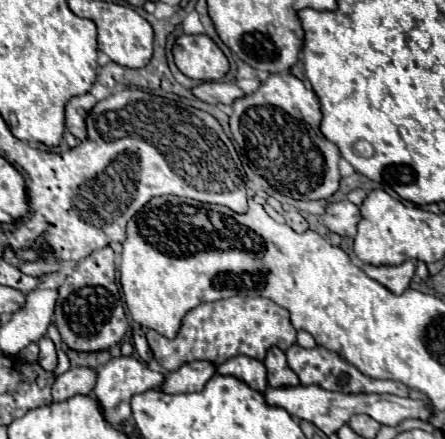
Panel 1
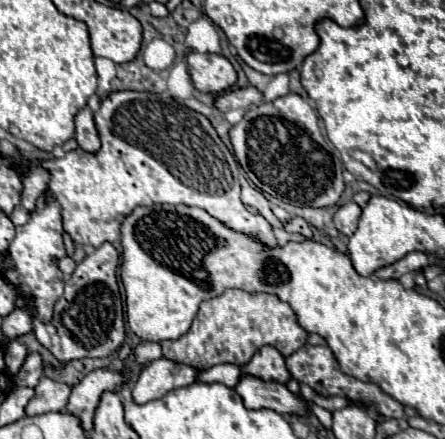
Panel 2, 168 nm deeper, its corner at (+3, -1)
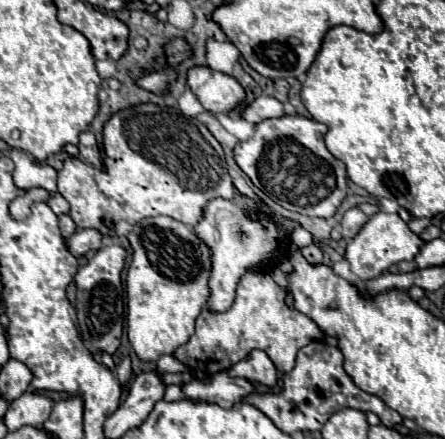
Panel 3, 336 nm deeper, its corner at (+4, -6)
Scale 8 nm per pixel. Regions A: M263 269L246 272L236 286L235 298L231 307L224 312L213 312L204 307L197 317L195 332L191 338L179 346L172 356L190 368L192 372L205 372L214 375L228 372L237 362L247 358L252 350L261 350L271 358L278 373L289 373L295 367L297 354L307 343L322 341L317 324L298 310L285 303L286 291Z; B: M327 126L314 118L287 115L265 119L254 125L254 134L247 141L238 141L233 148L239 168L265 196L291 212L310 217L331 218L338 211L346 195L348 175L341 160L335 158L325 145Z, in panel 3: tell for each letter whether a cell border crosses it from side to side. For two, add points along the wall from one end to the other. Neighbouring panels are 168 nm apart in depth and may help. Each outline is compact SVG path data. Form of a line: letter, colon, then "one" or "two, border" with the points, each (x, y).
A: one
B: one

